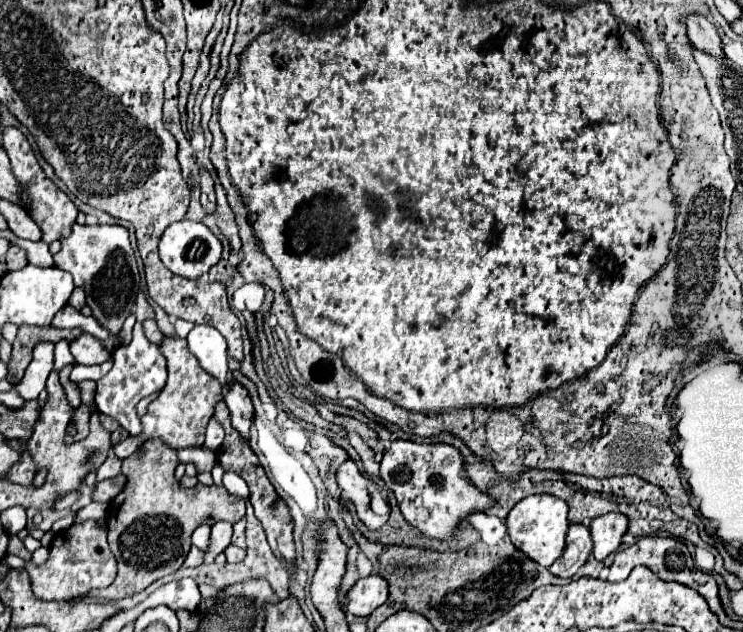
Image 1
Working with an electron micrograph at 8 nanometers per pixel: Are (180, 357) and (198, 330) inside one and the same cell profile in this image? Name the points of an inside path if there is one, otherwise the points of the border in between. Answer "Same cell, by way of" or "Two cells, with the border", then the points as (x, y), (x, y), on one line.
Two cells, with the border (186, 339), (189, 351), (197, 358), (201, 367), (207, 373), (216, 377), (225, 389)

